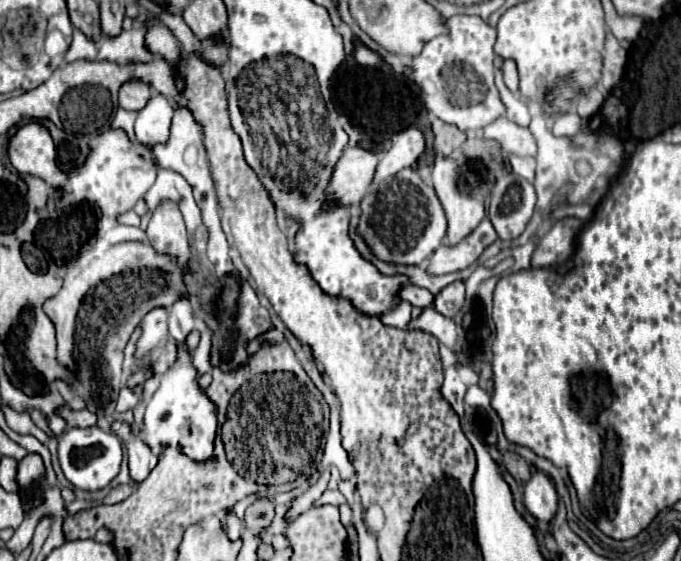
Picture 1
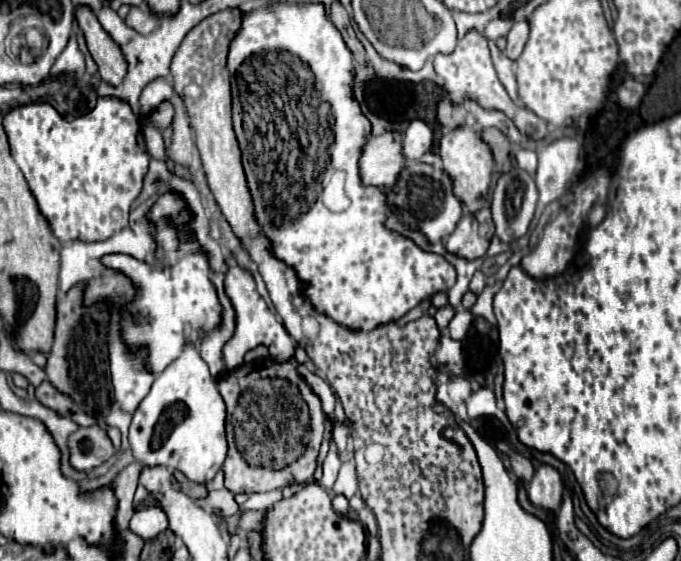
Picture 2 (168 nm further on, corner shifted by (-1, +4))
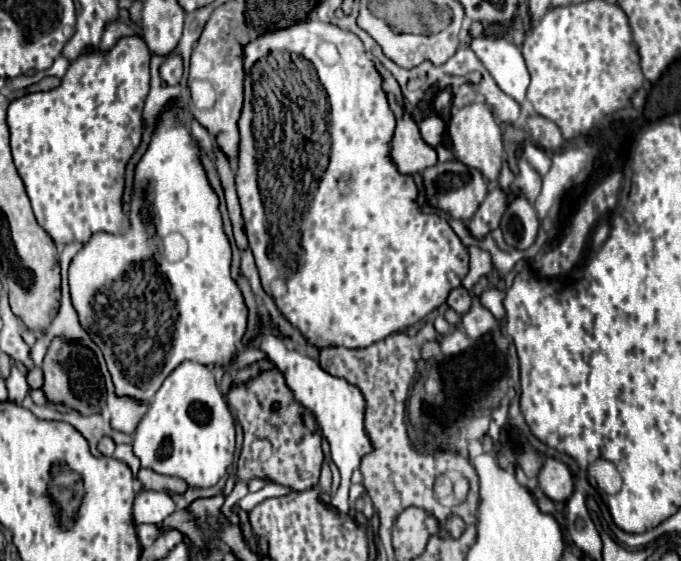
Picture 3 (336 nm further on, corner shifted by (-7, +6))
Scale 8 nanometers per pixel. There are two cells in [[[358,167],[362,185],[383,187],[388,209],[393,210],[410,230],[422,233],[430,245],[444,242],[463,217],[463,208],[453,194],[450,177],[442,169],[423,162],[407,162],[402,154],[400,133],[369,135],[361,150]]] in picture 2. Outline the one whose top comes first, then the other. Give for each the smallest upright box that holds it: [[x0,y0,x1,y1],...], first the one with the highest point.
[[358,132,406,186],[383,161,463,244]]

